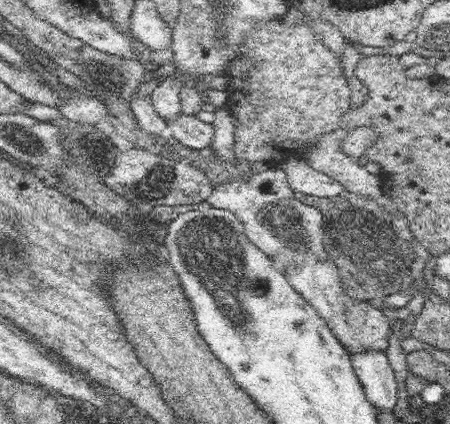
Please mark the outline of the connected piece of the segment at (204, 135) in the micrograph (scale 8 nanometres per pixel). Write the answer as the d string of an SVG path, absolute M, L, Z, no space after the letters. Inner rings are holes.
M177 115L177 118L167 120L167 135L179 140L181 145L204 152L212 145L213 124L205 123L195 115Z

